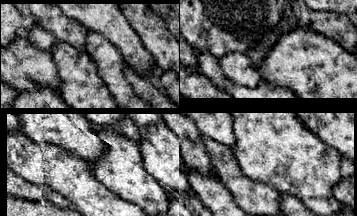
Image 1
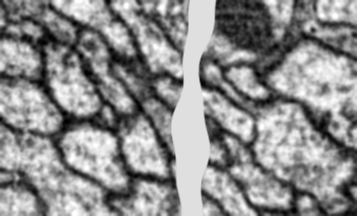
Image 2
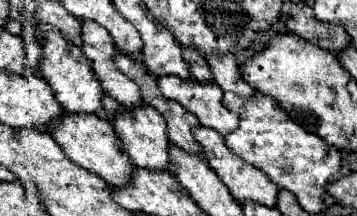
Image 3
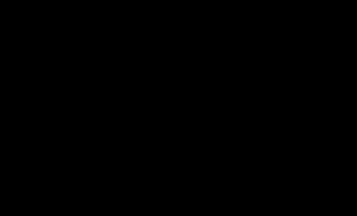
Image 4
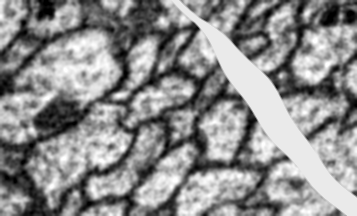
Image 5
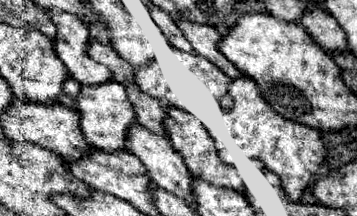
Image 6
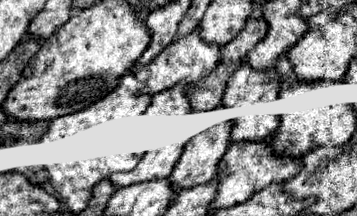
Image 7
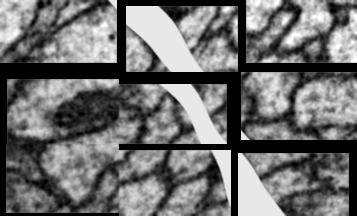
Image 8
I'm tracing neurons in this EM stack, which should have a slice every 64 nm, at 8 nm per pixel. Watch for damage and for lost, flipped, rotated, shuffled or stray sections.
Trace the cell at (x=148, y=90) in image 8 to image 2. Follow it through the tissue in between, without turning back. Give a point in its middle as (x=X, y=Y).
(x=213, y=103)

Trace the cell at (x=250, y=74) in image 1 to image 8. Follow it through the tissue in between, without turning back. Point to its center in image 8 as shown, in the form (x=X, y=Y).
(x=193, y=26)

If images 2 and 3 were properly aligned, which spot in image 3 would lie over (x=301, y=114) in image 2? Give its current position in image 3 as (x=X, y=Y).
(x=288, y=113)

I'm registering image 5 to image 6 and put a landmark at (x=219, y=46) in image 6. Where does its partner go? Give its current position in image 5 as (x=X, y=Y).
(x=135, y=60)

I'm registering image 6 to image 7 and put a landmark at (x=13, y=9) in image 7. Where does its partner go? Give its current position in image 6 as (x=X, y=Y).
(x=351, y=14)

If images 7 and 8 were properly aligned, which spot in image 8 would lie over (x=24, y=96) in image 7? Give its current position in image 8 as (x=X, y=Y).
(x=14, y=117)

